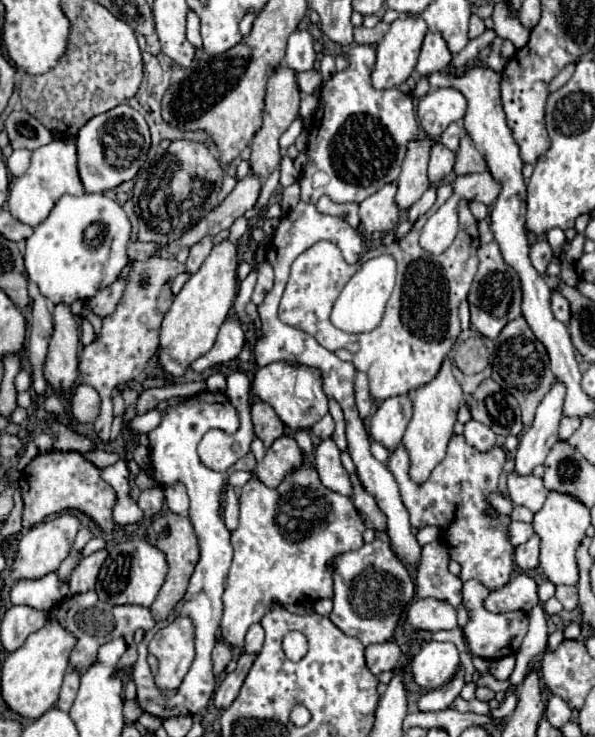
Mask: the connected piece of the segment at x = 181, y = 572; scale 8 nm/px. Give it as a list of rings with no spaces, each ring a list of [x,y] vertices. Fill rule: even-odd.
[[[171,511],[165,513],[165,515],[159,515],[151,521],[151,525],[147,529],[147,539],[149,539],[151,545],[155,545],[157,549],[161,549],[165,553],[167,565],[169,565],[165,583],[163,583],[155,603],[149,607],[155,621],[165,621],[169,617],[169,613],[173,611],[173,607],[185,595],[191,571],[195,569],[195,563],[199,561],[199,547],[197,547],[197,539],[195,539],[195,531],[191,527],[191,521],[185,515],[177,515],[177,513],[171,513]]]

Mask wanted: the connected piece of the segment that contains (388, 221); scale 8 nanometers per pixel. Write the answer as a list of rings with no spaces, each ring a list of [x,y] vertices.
[[[387,183],[377,193],[359,203],[361,225],[367,233],[391,231],[399,225],[399,205],[395,203],[397,183]]]

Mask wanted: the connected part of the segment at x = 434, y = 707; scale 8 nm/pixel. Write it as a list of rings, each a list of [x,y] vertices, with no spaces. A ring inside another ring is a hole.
[[[459,665],[459,669],[455,671],[455,675],[449,683],[425,693],[419,699],[419,703],[417,703],[419,711],[441,711],[441,709],[451,707],[451,703],[459,697],[463,685],[465,685],[465,669],[463,669],[463,665]]]

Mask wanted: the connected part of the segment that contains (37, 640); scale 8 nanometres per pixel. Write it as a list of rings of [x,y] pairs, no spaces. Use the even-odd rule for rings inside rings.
[[[47,617],[45,627],[35,631],[35,635],[31,635],[21,649],[13,651],[5,659],[1,671],[1,693],[3,701],[9,705],[11,711],[27,719],[39,719],[39,715],[43,715],[55,705],[73,645],[75,637],[67,635],[61,623],[55,623],[55,619]]]

